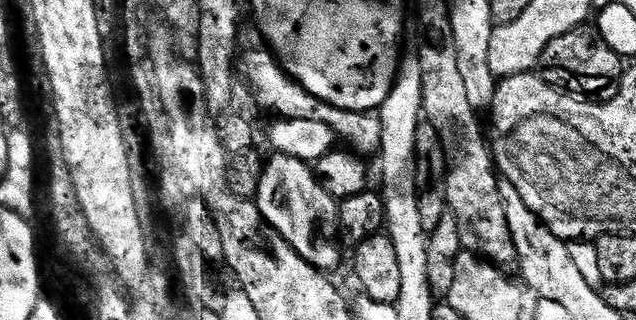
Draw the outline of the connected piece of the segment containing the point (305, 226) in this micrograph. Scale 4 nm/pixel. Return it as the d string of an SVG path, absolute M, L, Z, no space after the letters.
M284 153L272 158L264 164L261 175L261 187L257 194L259 214L291 244L297 255L320 271L332 271L339 265L339 205L319 186L308 162Z

